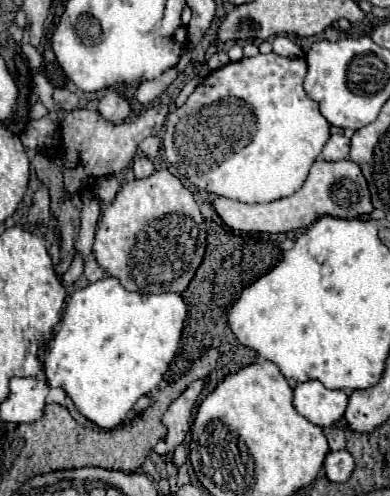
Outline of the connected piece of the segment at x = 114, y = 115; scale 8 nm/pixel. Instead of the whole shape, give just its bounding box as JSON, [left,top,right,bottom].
[97,91,131,125]

